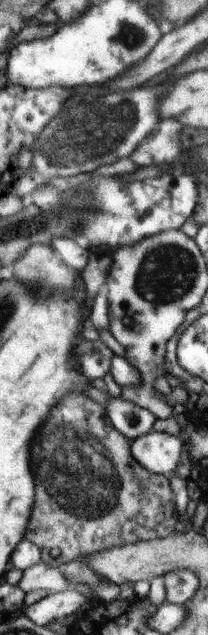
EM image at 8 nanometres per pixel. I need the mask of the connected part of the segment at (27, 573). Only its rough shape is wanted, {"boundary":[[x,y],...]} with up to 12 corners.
{"boundary":[[42,560],[23,572],[25,593],[42,589],[54,594],[70,589],[59,569]]}

